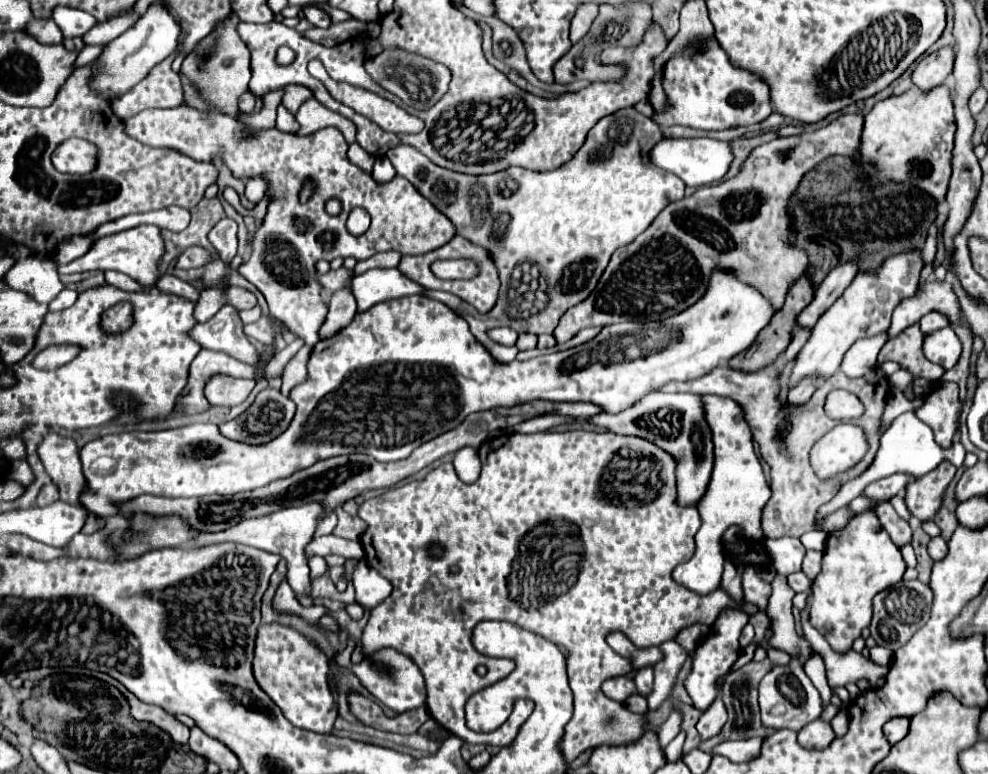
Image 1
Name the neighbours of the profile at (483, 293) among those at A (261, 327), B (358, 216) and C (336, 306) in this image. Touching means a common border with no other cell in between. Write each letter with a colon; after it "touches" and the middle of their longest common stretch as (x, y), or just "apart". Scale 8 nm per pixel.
A: touches (274, 319)
B: touches (348, 216)
C: touches (325, 318)

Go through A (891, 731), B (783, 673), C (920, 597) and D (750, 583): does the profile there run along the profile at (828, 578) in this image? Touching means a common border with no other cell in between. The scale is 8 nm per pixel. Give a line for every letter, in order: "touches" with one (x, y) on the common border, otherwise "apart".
A: apart
B: apart
C: touches (875, 595)
D: apart

